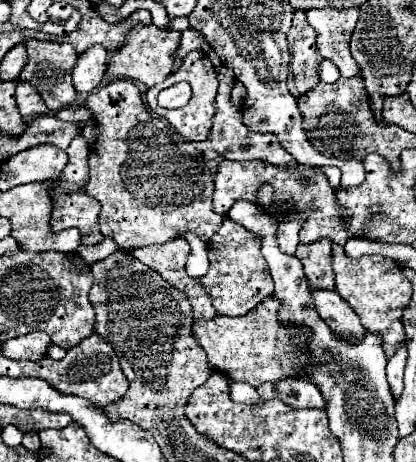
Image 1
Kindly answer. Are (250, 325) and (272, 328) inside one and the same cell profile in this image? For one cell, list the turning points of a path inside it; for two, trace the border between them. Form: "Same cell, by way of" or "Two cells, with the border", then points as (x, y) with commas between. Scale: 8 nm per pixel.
Same cell, by way of (261, 325)

